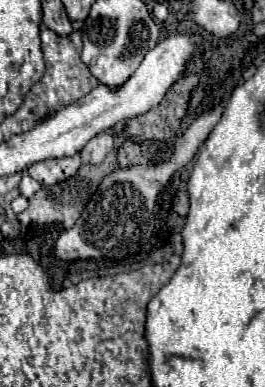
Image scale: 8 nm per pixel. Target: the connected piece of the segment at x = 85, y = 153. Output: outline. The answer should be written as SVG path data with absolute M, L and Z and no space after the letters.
M101 132L85 144L85 148L81 150L81 158L85 164L101 164L103 158L113 150L113 146L115 136L111 132Z

